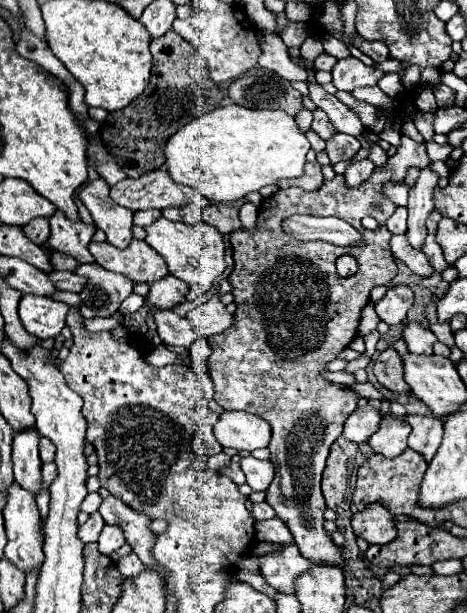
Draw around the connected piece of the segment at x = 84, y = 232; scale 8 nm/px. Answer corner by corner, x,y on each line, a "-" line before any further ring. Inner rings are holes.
58,210
50,218
50,240
48,246
60,252
66,252
78,262
94,262
92,254
88,252
88,242
92,240
96,228
92,224
86,224
82,220
72,222
66,218
66,214
60,214

